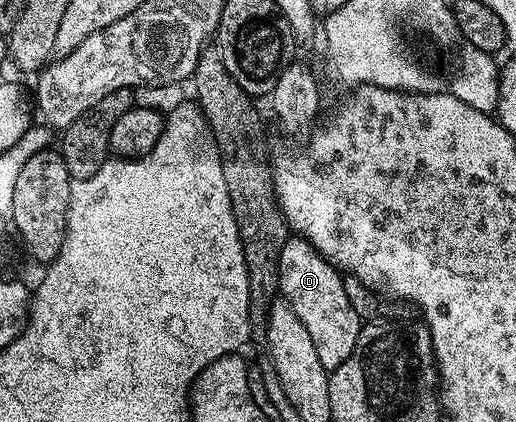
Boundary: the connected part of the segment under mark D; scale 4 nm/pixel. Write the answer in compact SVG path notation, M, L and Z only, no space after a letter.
M288 235L279 259L278 291L282 299L301 318L301 326L309 330L317 358L327 373L334 372L357 346L361 321L357 310L349 306L349 294L345 294L343 276L325 257L303 236Z

